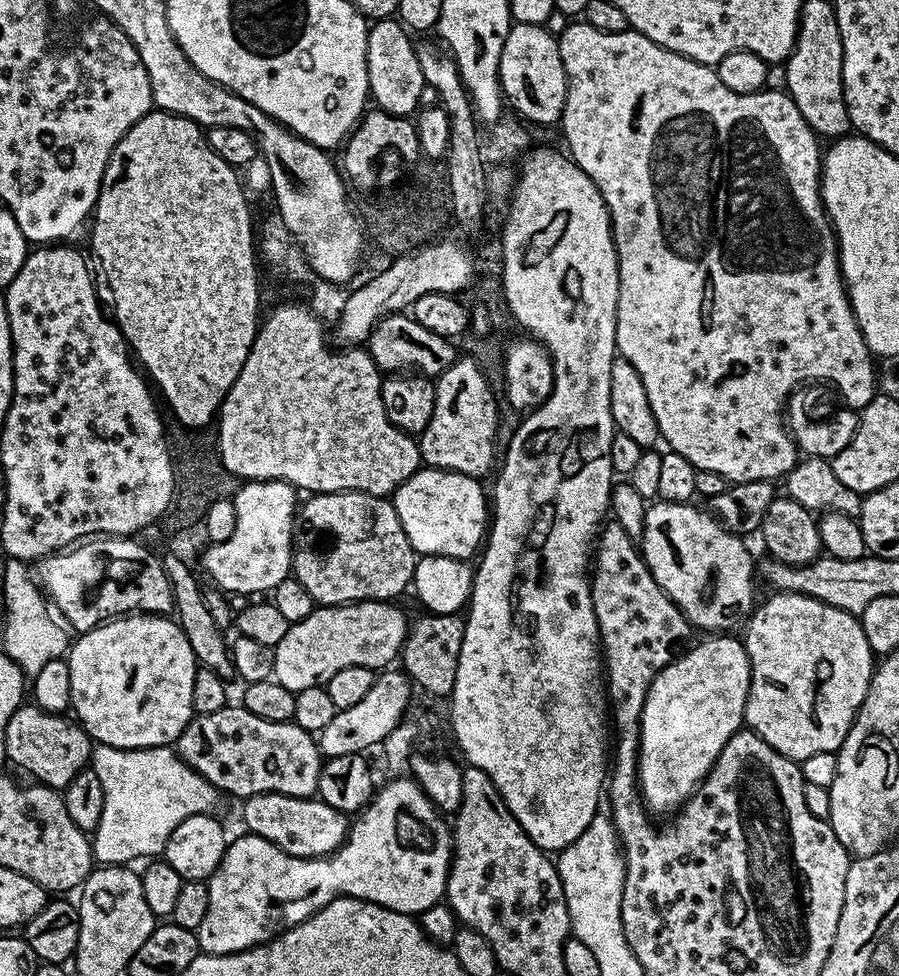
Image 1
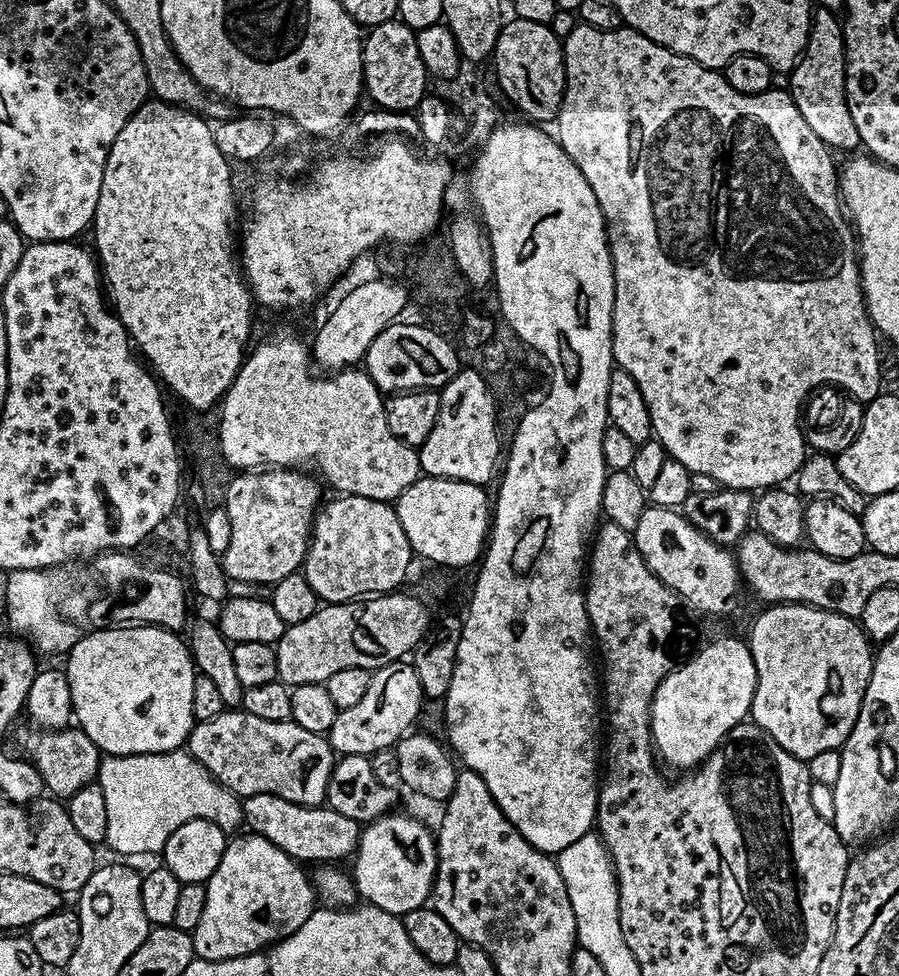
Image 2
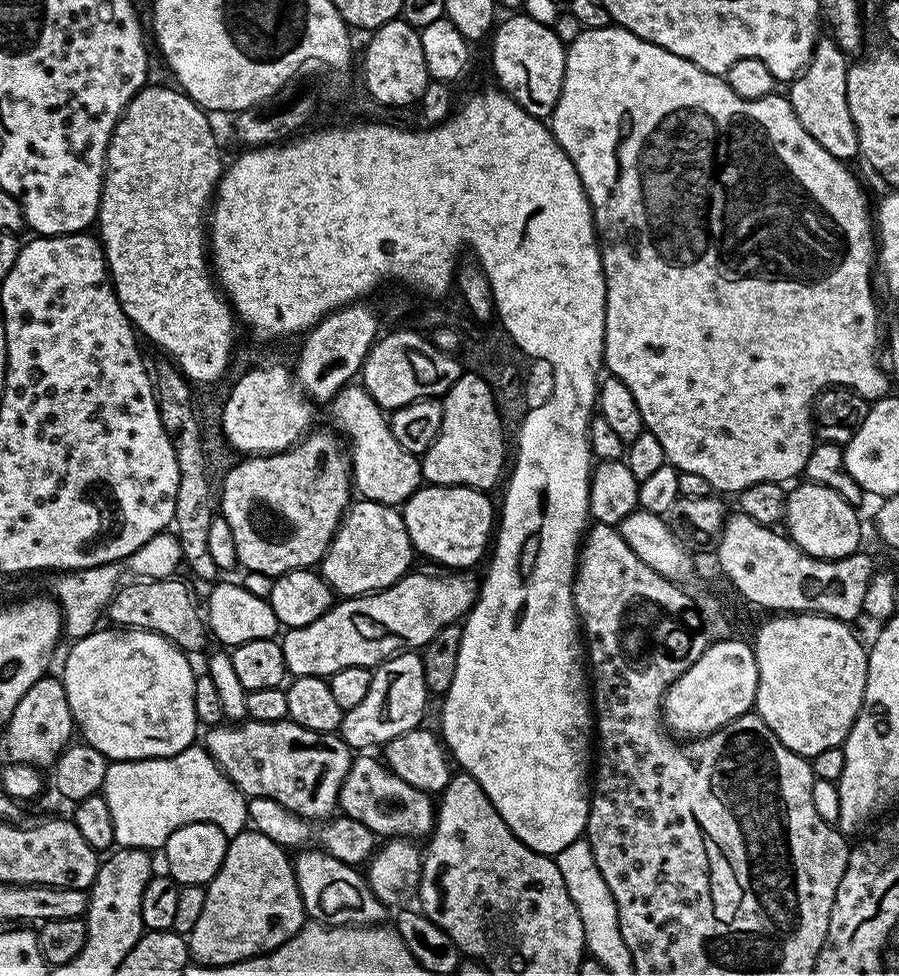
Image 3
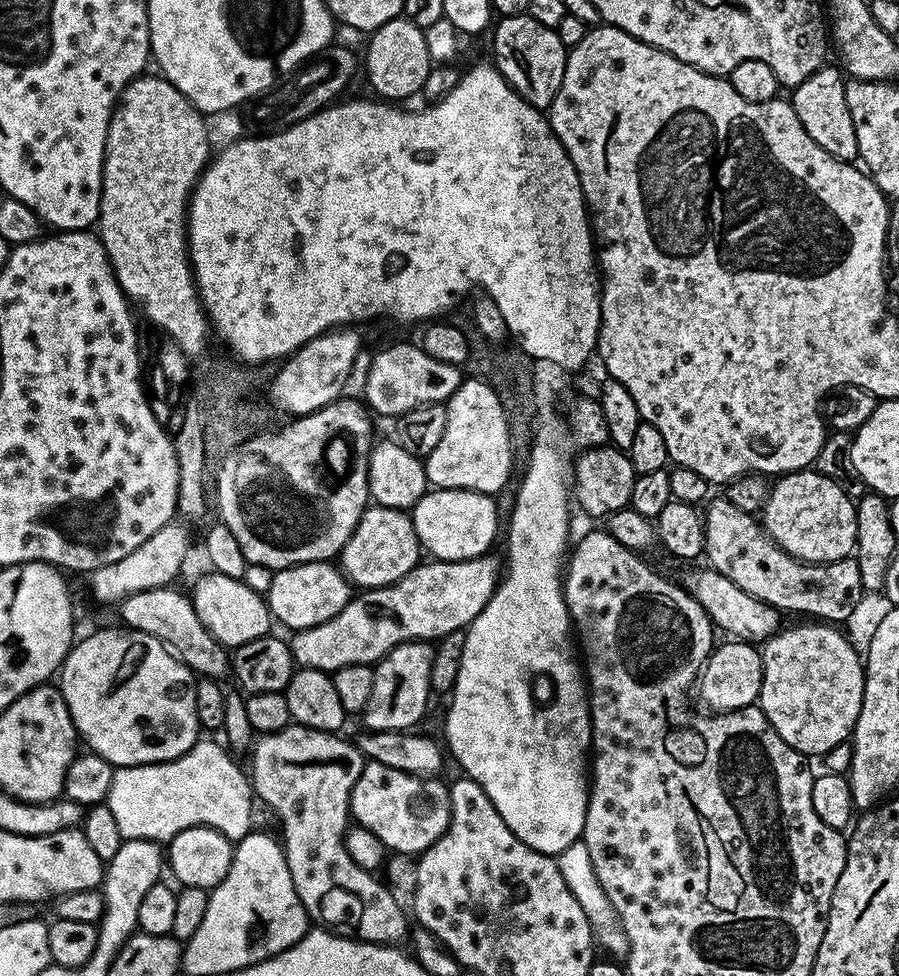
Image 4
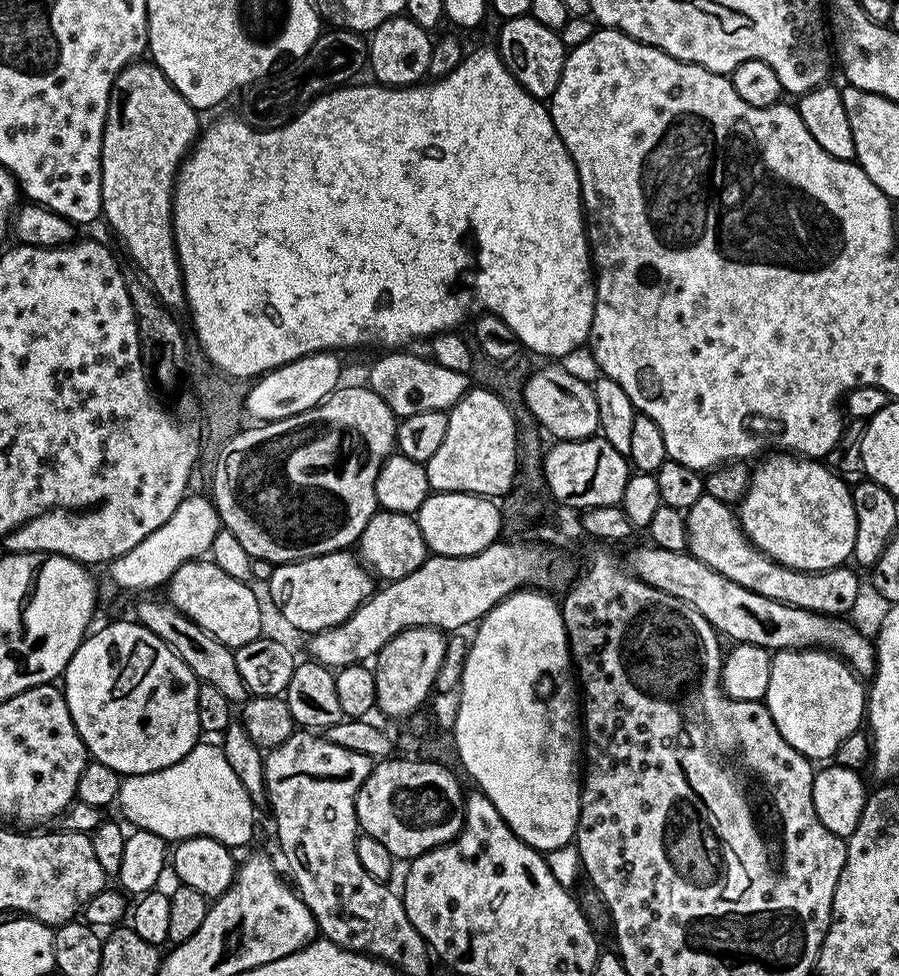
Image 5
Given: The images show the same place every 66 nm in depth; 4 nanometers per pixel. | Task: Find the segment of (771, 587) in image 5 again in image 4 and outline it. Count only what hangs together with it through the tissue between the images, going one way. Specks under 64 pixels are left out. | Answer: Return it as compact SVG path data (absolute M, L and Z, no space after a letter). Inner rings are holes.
M726 498L709 499L702 515L704 517L704 556L707 563L715 572L730 578L734 586L742 586L746 594L780 609L781 613L805 612L808 615L805 617L815 618L820 622L840 622L836 620L848 620L855 614L856 607L860 604L860 596L865 595L862 574L856 559L835 560L833 564L807 564L805 560L794 558L769 538L768 533L764 531L763 523L753 513L738 510L738 506L734 506L734 502Z

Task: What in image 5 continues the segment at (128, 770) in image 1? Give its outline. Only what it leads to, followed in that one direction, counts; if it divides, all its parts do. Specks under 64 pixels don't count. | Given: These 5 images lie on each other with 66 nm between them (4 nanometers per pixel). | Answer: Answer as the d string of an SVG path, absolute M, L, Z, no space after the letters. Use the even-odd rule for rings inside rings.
M204 743L194 745L174 766L121 779L118 805L132 826L158 834L165 842L209 836L237 850L251 842L258 808L226 762L221 745Z

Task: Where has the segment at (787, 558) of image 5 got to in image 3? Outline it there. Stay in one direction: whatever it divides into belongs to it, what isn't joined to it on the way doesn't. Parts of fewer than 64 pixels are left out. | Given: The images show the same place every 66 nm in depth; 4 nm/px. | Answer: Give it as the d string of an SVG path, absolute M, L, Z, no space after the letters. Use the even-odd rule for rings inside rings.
M797 483L797 488L787 493L784 502L782 524L788 539L814 558L837 560L852 556L861 547L860 516L856 513L859 511L850 502L846 502L842 494L830 490L830 486L803 483Z

